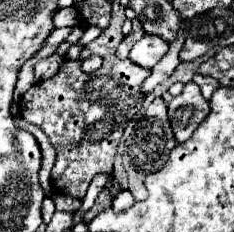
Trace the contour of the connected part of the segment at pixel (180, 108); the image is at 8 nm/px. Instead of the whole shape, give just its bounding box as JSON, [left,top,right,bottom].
[169,81,209,143]

